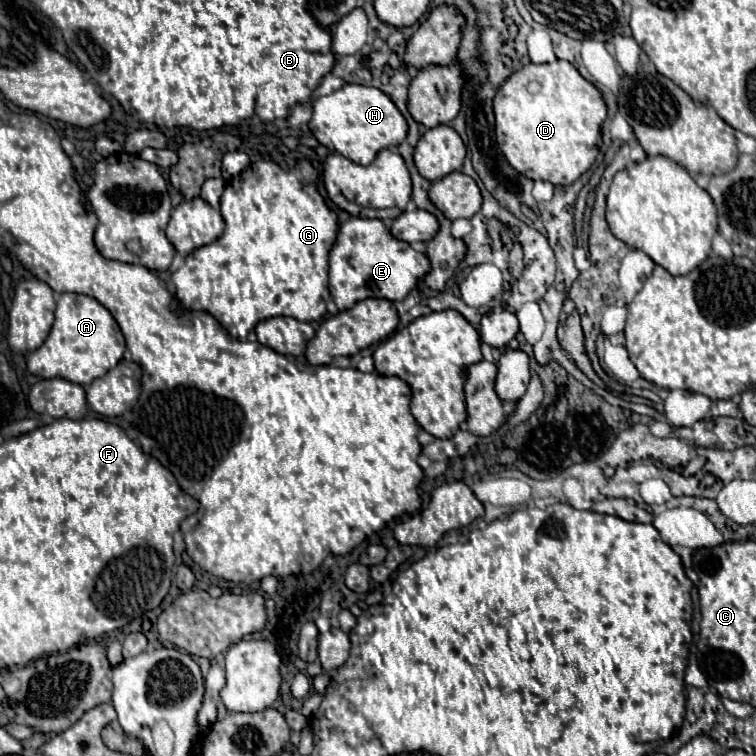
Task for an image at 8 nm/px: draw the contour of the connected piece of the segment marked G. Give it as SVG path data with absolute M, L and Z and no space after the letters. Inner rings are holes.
M256 161L256 163L248 165L238 177L234 177L232 181L228 181L228 183L226 183L226 189L224 189L224 195L222 195L222 201L220 201L220 203L222 203L222 217L224 217L224 221L226 221L224 233L222 233L216 241L212 241L212 243L208 243L208 245L196 249L196 251L190 253L190 255L186 255L184 265L182 265L180 269L176 269L176 271L172 273L172 277L170 277L170 283L174 285L174 299L178 301L178 307L184 309L184 311L206 311L206 313L210 313L210 315L228 331L228 335L232 333L232 335L234 335L236 339L240 339L240 341L244 341L246 335L248 335L260 321L270 319L270 317L286 315L286 317L294 317L294 319L306 321L306 323L310 323L310 321L320 321L320 317L326 315L326 303L330 301L330 291L328 291L328 251L330 251L330 247L332 247L332 243L334 243L334 239L336 239L338 225L336 225L336 213L324 203L322 195L320 195L318 189L316 189L316 181L318 181L318 171L316 171L308 161L300 161L300 163L296 165L296 169L290 171L290 173L284 171L282 167L278 167L278 165L272 163L272 161ZM300 181L310 181L310 185L304 187Z

